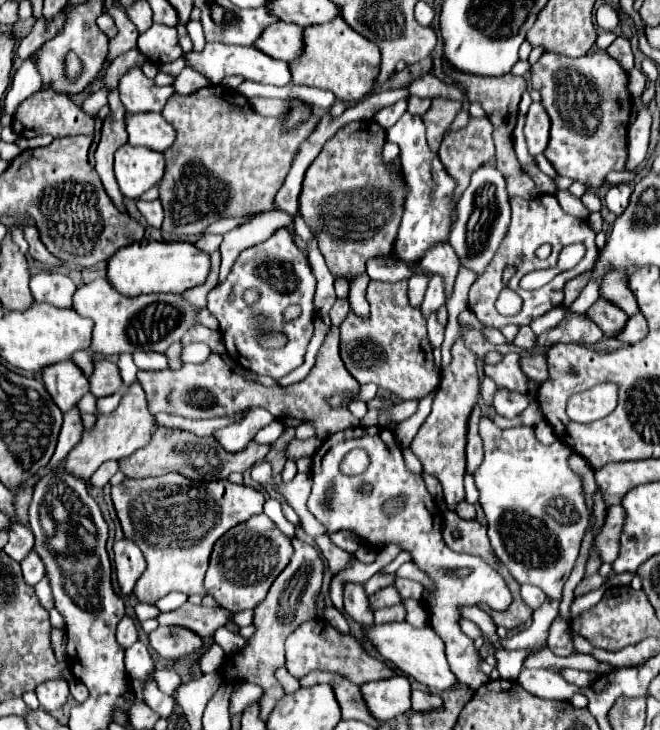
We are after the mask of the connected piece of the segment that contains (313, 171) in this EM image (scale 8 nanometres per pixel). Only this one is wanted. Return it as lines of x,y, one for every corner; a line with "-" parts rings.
375,120
347,124
323,146
305,172
301,218
315,234
319,250
333,274
363,274
365,262
385,252
397,238
405,190
397,188
397,182
385,172
381,160
383,142
385,130

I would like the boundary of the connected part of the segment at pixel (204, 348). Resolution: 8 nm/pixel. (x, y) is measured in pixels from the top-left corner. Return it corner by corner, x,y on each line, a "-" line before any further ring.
193,342
193,344
187,344
181,352
181,362
193,362
193,364
201,364
207,360
207,356
211,354
209,346
207,344
201,344
201,342

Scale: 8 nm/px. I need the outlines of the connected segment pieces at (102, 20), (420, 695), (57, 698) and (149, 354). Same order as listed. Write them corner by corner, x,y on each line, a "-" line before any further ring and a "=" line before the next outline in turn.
103,12
99,18
97,18
97,26
107,34
109,40
113,40
117,36
117,26
115,26
115,20
109,12
=
413,690
413,692
411,692
411,702
413,702
413,710
417,710
417,712
437,710
437,708
441,708
441,704
443,704
443,700
441,700
439,694
421,692
421,690
=
49,680
49,682
39,684
35,688
35,692
41,702
41,708
45,712
53,712
53,710
59,710
67,702
69,686
65,680
=
137,350
133,353
133,361
139,370
165,370
165,368
169,368
167,356
151,350

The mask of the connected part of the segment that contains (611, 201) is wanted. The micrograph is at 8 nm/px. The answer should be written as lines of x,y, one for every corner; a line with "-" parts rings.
615,184
607,190
605,194
605,206
613,212
613,214
621,214
629,202
631,196
631,186
627,184

